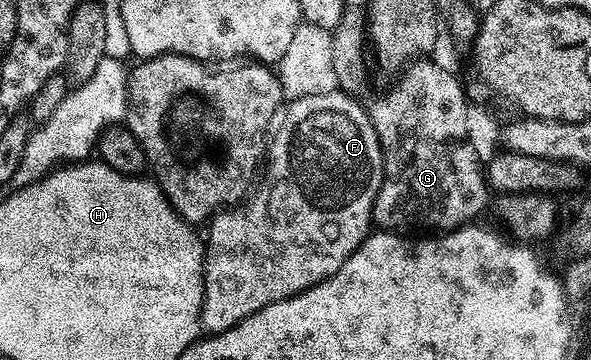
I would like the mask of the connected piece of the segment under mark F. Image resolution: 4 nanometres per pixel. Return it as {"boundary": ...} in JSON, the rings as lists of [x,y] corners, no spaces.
{"boundary":[[[337,89],[330,93],[321,93],[317,96],[306,96],[301,99],[291,100],[275,128],[274,134],[270,139],[270,146],[266,151],[266,169],[263,172],[264,188],[251,196],[252,203],[245,202],[243,205],[237,205],[231,210],[224,209],[211,220],[212,228],[206,235],[206,250],[204,252],[204,301],[202,303],[202,313],[200,314],[200,326],[205,332],[221,335],[223,331],[229,331],[232,327],[237,327],[241,321],[266,309],[266,305],[274,305],[283,299],[289,299],[295,295],[302,294],[303,291],[309,291],[310,288],[329,279],[332,275],[342,269],[342,265],[364,244],[365,239],[370,234],[368,226],[372,223],[372,210],[376,207],[376,198],[380,195],[380,187],[385,186],[384,182],[384,150],[380,148],[380,138],[372,124],[372,118],[369,117],[367,110],[363,106],[356,104],[351,99],[351,94]]]}

